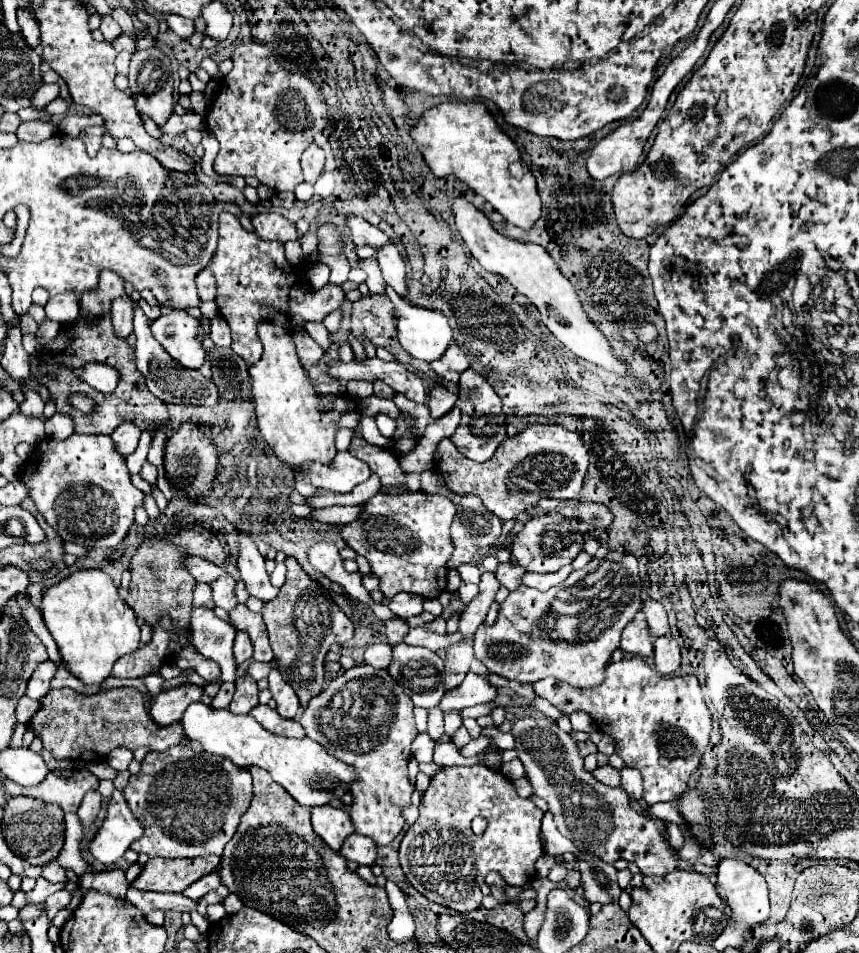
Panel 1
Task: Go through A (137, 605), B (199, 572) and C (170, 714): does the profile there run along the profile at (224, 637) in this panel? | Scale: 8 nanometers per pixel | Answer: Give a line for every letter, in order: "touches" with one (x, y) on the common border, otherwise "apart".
A: touches (189, 616)
B: apart
C: apart

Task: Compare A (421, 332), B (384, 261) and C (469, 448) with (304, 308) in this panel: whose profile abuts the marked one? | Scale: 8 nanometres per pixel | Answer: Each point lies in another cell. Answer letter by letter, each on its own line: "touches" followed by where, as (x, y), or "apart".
A: apart
B: apart
C: apart

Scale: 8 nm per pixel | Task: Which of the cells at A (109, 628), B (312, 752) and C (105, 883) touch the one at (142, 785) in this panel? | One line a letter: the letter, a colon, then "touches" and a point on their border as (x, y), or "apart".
A: apart
B: touches (229, 759)
C: apart

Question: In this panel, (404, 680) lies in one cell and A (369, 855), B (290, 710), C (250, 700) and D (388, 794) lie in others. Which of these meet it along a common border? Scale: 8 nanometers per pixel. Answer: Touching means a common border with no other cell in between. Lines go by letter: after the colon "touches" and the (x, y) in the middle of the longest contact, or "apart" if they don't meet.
A: apart
B: apart
C: apart
D: touches (401, 687)

